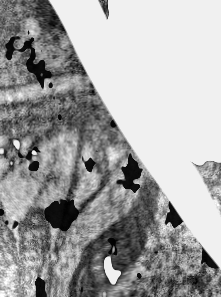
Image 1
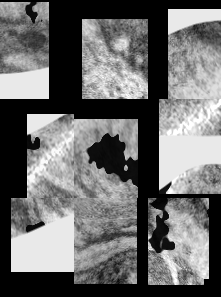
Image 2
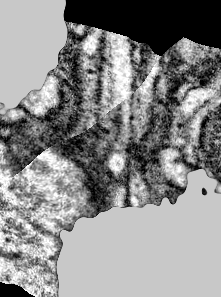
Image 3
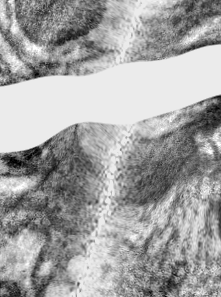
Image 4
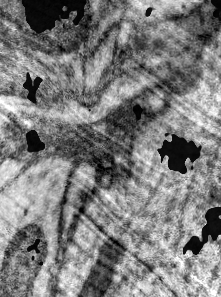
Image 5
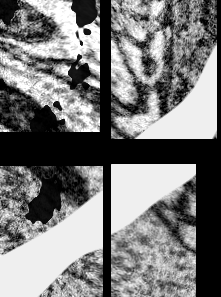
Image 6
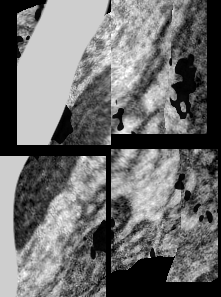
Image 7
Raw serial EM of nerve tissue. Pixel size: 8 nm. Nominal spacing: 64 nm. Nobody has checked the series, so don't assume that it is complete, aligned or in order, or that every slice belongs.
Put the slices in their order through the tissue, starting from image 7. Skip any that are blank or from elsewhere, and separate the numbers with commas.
7, 6, 1, 5, 2, 3, 4

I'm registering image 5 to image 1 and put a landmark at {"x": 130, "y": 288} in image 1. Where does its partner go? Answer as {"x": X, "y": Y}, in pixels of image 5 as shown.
{"x": 119, "y": 290}

